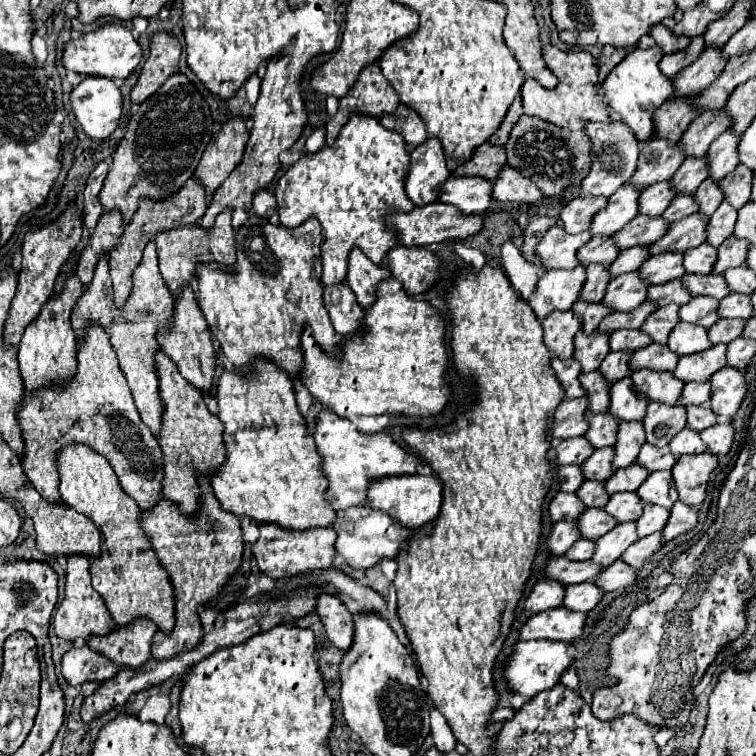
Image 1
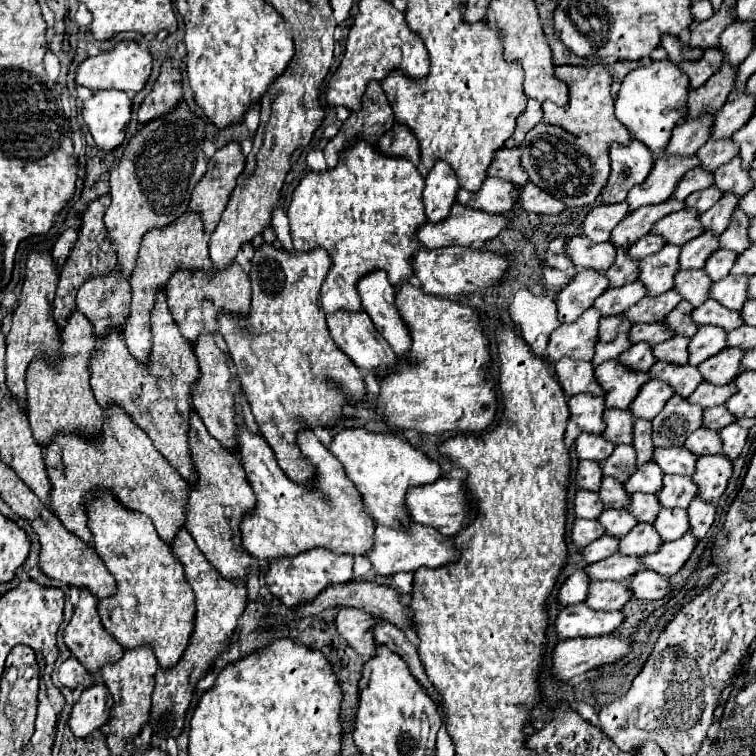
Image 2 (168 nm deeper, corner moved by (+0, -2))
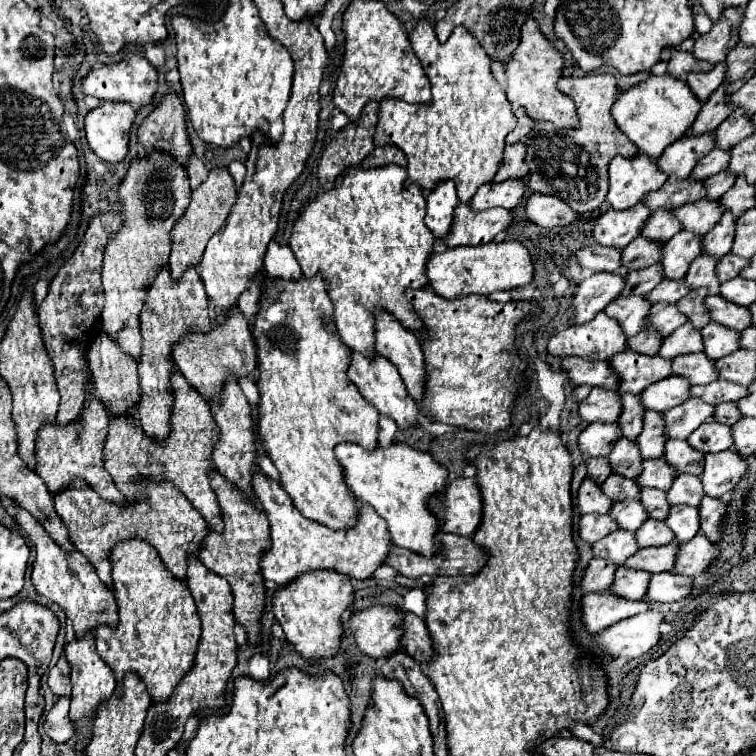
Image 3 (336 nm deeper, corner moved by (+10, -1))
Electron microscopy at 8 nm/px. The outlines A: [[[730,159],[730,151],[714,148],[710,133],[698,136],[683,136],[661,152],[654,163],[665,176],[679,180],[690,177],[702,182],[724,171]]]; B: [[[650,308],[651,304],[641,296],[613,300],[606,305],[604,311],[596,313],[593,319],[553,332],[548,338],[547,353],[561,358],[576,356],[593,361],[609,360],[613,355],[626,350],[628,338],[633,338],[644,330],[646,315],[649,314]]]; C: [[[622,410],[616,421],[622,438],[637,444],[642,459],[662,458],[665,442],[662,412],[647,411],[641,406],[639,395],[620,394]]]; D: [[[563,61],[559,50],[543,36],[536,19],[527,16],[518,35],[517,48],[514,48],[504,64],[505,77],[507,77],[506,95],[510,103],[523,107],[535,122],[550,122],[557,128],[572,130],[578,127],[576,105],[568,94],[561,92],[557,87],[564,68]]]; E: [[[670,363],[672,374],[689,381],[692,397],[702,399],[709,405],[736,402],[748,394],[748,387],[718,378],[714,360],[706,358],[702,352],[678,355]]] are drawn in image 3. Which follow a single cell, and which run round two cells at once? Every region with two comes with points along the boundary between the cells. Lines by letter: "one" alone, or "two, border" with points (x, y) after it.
A: two, border (713, 147), (690, 170), (690, 176)
B: two, border (603, 312), (616, 321), (627, 338)
C: two, border (646, 412), (641, 416), (641, 430), (634, 440)
D: one
E: two, border (718, 378), (705, 384), (690, 386)

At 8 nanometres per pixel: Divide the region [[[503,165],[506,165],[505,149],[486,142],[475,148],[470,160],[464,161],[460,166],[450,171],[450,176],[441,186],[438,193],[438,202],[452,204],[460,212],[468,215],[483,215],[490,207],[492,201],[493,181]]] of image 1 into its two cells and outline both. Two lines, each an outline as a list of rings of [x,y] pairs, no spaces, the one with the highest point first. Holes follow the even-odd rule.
[[[485,141],[475,148],[470,160],[462,162],[460,166],[450,171],[450,175],[478,176],[494,181],[503,165],[506,165],[505,149]]]
[[[450,175],[441,186],[438,202],[452,204],[468,215],[483,215],[492,201],[493,181],[486,178]]]

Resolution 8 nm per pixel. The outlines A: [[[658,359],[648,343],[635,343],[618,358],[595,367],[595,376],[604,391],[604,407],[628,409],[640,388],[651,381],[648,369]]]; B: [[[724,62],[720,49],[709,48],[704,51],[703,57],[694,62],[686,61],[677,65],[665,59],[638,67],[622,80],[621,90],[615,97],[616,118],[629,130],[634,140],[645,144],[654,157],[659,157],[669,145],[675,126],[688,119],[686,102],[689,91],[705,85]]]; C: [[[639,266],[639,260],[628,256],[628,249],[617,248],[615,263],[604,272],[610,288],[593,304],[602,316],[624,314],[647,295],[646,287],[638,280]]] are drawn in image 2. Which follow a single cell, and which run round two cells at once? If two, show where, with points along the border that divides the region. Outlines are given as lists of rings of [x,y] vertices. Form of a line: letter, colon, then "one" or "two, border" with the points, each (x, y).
A: two, border (617, 359), (632, 368), (647, 372)
B: two, border (678, 65), (687, 76), (689, 85), (692, 88)
C: two, border (637, 279), (623, 284), (610, 288)

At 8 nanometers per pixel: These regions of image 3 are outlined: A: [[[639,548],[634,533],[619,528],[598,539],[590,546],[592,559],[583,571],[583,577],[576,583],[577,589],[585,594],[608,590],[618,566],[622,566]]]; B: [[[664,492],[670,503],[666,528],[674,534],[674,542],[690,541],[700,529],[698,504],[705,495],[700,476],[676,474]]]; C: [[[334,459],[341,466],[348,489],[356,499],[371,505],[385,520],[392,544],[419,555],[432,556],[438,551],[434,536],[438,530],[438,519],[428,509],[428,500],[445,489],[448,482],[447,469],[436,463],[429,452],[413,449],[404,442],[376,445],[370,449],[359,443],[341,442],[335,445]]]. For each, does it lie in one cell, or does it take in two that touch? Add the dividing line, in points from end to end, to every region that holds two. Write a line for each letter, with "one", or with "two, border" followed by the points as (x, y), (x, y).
A: two, border (592, 558), (602, 558), (606, 562), (614, 562), (618, 565)
B: two, border (670, 505), (692, 505), (697, 507)
C: one

